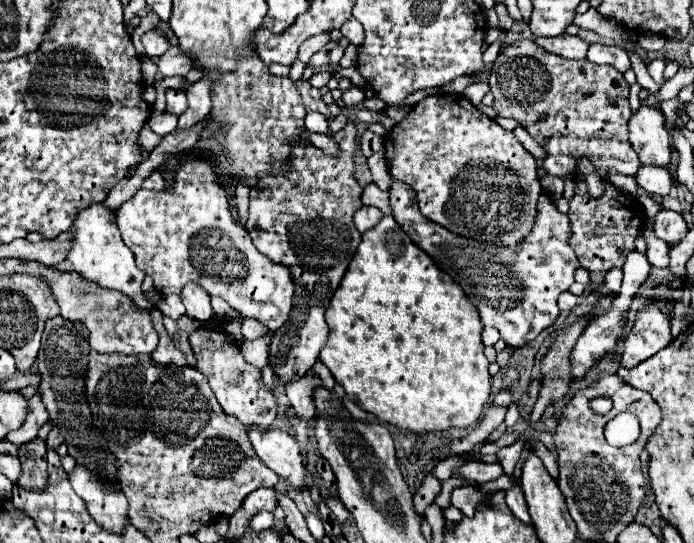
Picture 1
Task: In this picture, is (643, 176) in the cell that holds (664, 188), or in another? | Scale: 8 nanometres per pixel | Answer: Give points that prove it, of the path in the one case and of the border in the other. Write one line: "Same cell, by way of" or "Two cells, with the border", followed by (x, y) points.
Same cell, by way of (655, 179)

